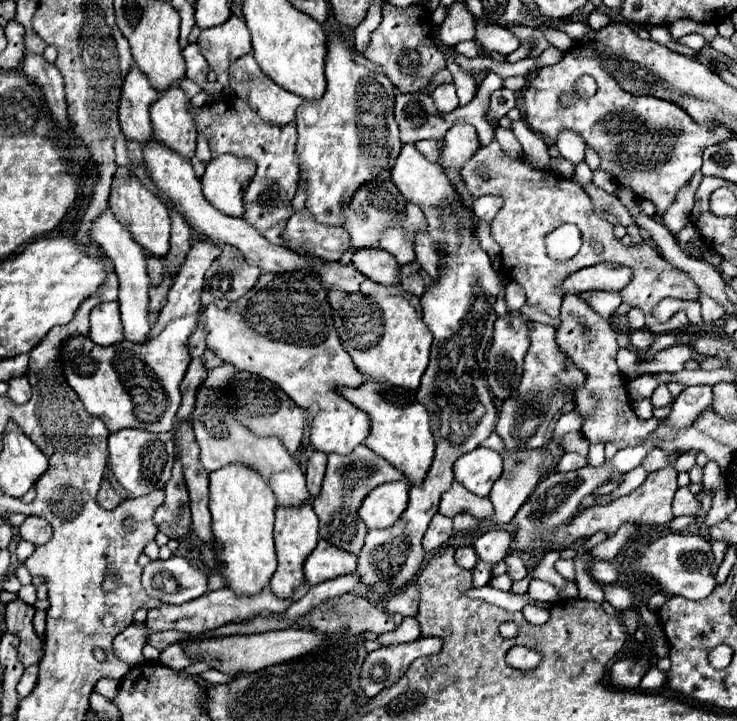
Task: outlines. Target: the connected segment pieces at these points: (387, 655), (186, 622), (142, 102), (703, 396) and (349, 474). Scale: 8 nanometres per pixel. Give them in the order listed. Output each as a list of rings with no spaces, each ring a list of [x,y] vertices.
[[[419,638],[397,646],[381,646],[369,652],[361,670],[361,688],[373,698],[383,688],[395,684],[419,656],[433,656],[441,650],[441,638]]]
[[[303,584],[295,590],[293,598],[291,600],[281,600],[277,598],[271,588],[265,588],[261,594],[257,596],[235,596],[231,588],[221,588],[221,590],[215,590],[207,596],[199,596],[199,600],[191,600],[187,604],[179,604],[179,606],[169,606],[169,604],[161,604],[159,608],[155,610],[149,610],[147,614],[147,628],[149,630],[179,630],[179,632],[185,632],[185,634],[201,634],[201,632],[207,632],[207,630],[213,630],[213,628],[219,628],[223,624],[229,624],[233,620],[239,620],[239,618],[251,618],[263,610],[271,610],[271,612],[285,612],[295,600],[299,600],[301,596],[305,596],[309,590],[309,584]]]
[[[131,68],[125,78],[119,102],[121,130],[127,140],[139,144],[147,144],[147,140],[151,140],[153,128],[149,120],[149,108],[155,96],[159,96],[159,92],[151,88],[147,76],[139,72],[139,68]]]
[[[689,386],[689,388],[685,388],[675,398],[675,404],[673,404],[669,418],[655,430],[655,434],[661,438],[667,438],[667,436],[675,434],[677,430],[691,426],[693,420],[711,406],[711,400],[713,400],[711,386]]]
[[[357,446],[351,454],[341,456],[341,454],[329,454],[327,460],[327,472],[325,480],[321,486],[321,492],[317,498],[313,498],[313,510],[319,516],[319,534],[327,542],[331,542],[337,548],[343,548],[347,552],[357,554],[363,548],[363,540],[367,534],[367,526],[357,514],[357,508],[361,506],[363,498],[377,486],[403,480],[405,476],[391,466],[387,460],[379,458],[373,450],[367,446]]]

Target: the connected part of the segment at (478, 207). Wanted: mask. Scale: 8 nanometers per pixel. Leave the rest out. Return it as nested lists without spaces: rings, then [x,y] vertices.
[[[483,196],[473,202],[473,212],[481,222],[491,224],[491,220],[495,218],[501,206],[503,206],[503,200],[499,196]]]

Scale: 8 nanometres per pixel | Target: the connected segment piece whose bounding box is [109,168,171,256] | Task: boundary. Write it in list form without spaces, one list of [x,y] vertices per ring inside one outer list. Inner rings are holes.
[[[117,168],[117,174],[111,186],[109,208],[111,212],[115,212],[115,216],[119,216],[119,220],[123,220],[123,224],[127,224],[127,228],[131,228],[131,234],[147,252],[155,256],[165,256],[169,252],[169,234],[171,234],[169,210],[127,168]]]

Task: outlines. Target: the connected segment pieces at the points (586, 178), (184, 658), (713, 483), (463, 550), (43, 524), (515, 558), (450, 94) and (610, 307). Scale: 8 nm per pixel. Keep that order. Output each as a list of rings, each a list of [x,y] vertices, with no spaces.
[[[579,162],[575,166],[575,182],[579,182],[581,186],[587,186],[591,182],[591,176],[593,176],[593,172],[585,162]]]
[[[171,644],[171,646],[167,646],[167,650],[161,650],[159,662],[173,666],[173,670],[183,670],[183,668],[187,668],[189,664],[193,664],[195,660],[191,660],[191,658],[183,652],[181,644]]]
[[[708,461],[704,467],[703,481],[704,490],[708,492],[715,491],[721,481],[721,470],[714,461]]]
[[[461,546],[461,548],[457,548],[455,560],[457,560],[457,564],[459,564],[461,568],[465,568],[465,570],[473,570],[473,568],[477,566],[477,554],[475,554],[475,550],[473,550],[471,546]]]
[[[27,516],[19,526],[19,534],[23,540],[29,540],[35,546],[39,546],[51,538],[51,526],[41,516]]]
[[[519,552],[507,554],[505,564],[507,564],[507,574],[511,576],[511,580],[521,580],[527,576],[527,568],[525,568],[525,562],[523,562]]]
[[[441,84],[441,86],[437,86],[431,92],[431,98],[433,98],[433,102],[435,102],[435,106],[437,106],[437,110],[441,114],[453,112],[459,106],[459,98],[455,94],[455,86],[453,84]]]
[[[583,292],[581,298],[603,318],[611,318],[621,304],[619,292]]]

